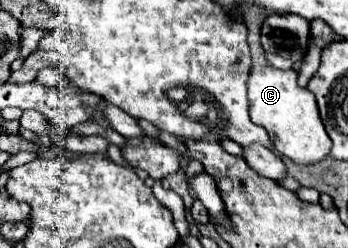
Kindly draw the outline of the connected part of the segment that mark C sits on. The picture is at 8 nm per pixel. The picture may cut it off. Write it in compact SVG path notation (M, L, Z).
M272 66L252 68L248 76L248 98L252 122L268 132L274 148L280 154L304 166L318 164L330 154L332 140L324 130L316 100L308 88L298 88L294 70L278 70Z

